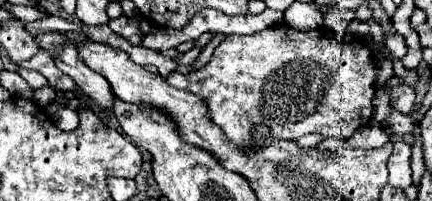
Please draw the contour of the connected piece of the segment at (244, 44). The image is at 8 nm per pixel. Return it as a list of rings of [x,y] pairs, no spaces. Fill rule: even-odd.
[[[277,26],[277,28],[261,30],[261,32],[251,34],[251,36],[229,36],[229,38],[225,38],[215,48],[213,58],[201,70],[193,70],[189,74],[171,72],[165,80],[171,86],[175,86],[175,88],[183,88],[183,90],[187,90],[191,94],[197,94],[207,104],[207,108],[211,112],[211,120],[223,128],[223,132],[227,134],[229,140],[235,140],[235,144],[241,150],[247,150],[247,154],[253,154],[259,148],[259,142],[253,140],[253,130],[257,126],[265,126],[265,128],[271,130],[271,136],[285,138],[285,140],[295,140],[295,138],[305,136],[305,134],[321,134],[323,138],[349,138],[357,128],[367,126],[371,122],[371,116],[373,116],[373,104],[371,104],[371,100],[375,96],[375,60],[371,56],[371,50],[367,50],[367,44],[359,36],[345,34],[345,32],[333,32],[329,28],[299,32],[299,30],[293,30],[293,28],[287,28],[287,26]]]

